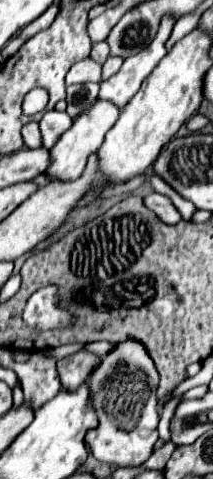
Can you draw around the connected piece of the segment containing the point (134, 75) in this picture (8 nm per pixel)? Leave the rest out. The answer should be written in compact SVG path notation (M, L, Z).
M165 17L161 21L161 27L155 35L153 43L145 51L125 59L123 67L113 77L109 77L107 81L101 83L101 91L99 91L97 99L111 101L119 109L123 109L131 101L131 97L139 91L141 83L157 67L157 63L165 57L165 53L167 53L165 51L165 41L169 39L169 31L173 29L173 23L175 23L175 19Z

